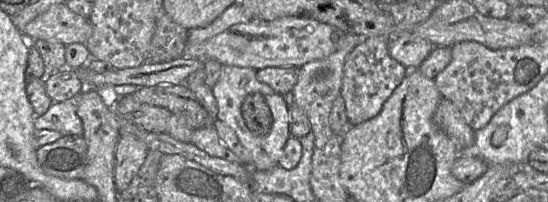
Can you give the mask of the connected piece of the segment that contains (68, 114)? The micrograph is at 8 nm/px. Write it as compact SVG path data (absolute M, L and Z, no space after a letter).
M74 100L65 102L52 102L47 112L36 116L34 120L36 130L52 130L62 136L83 137L83 124L76 114Z

